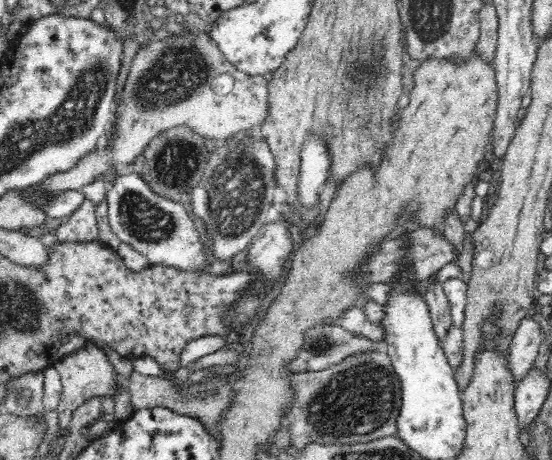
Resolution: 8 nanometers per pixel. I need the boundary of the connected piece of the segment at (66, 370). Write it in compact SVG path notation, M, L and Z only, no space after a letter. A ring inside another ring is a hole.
M86 346L78 351L72 352L60 361L53 365L59 371L62 378L63 391L58 408L55 413L58 413L58 423L61 429L70 427L71 418L75 410L88 402L91 398L100 398L101 396L110 395L116 402L115 418L118 421L126 421L135 413L135 408L132 406L132 394L130 387L122 377L116 376L114 365L110 363L108 357L96 346ZM116 379L123 382L123 387L118 391L116 389Z

